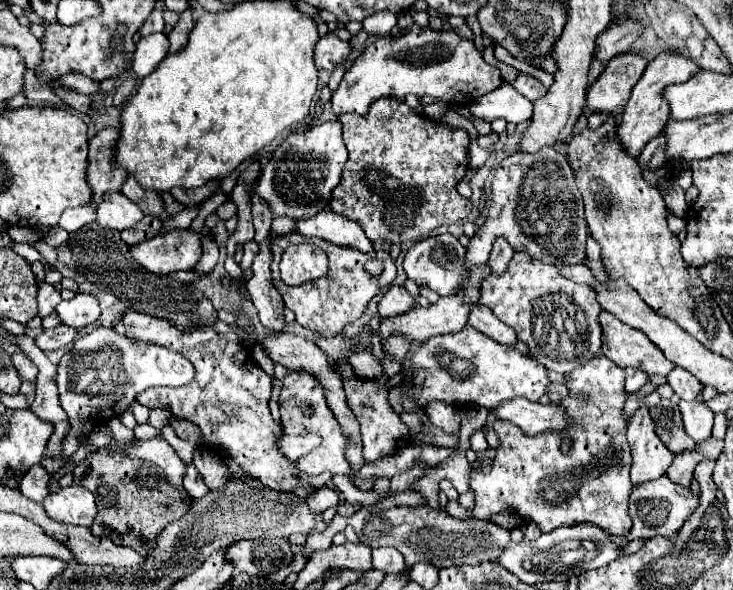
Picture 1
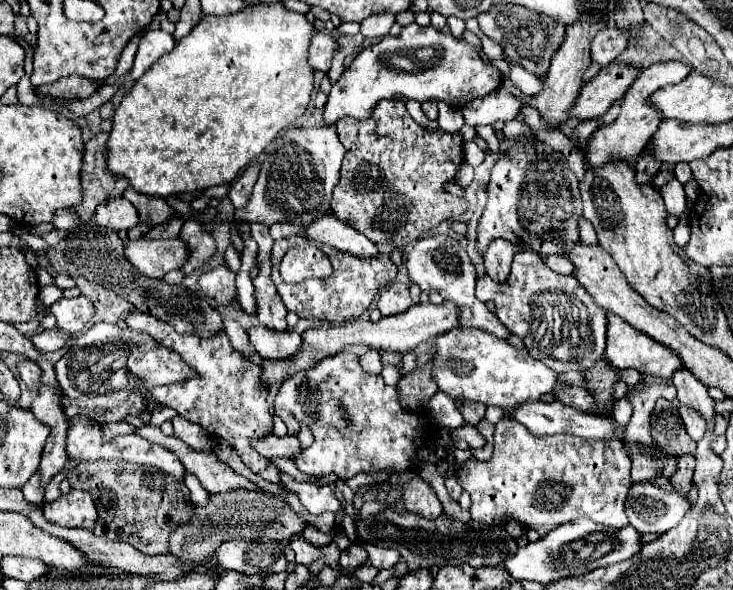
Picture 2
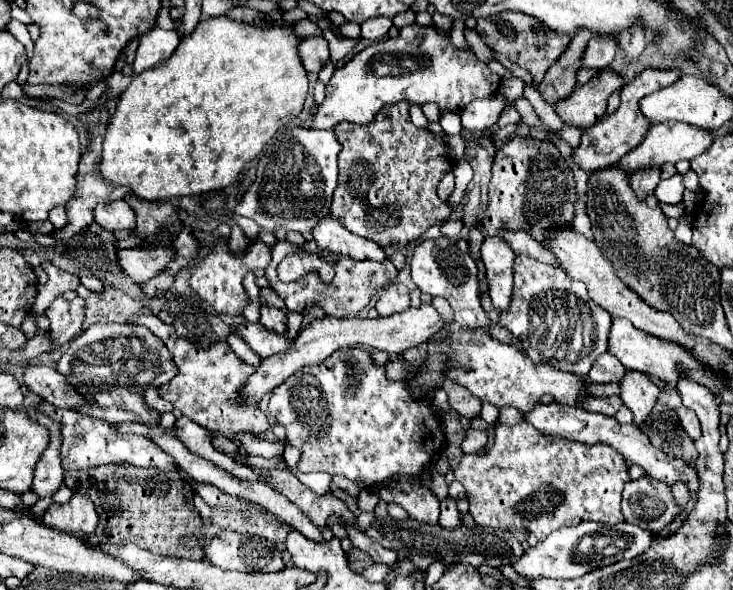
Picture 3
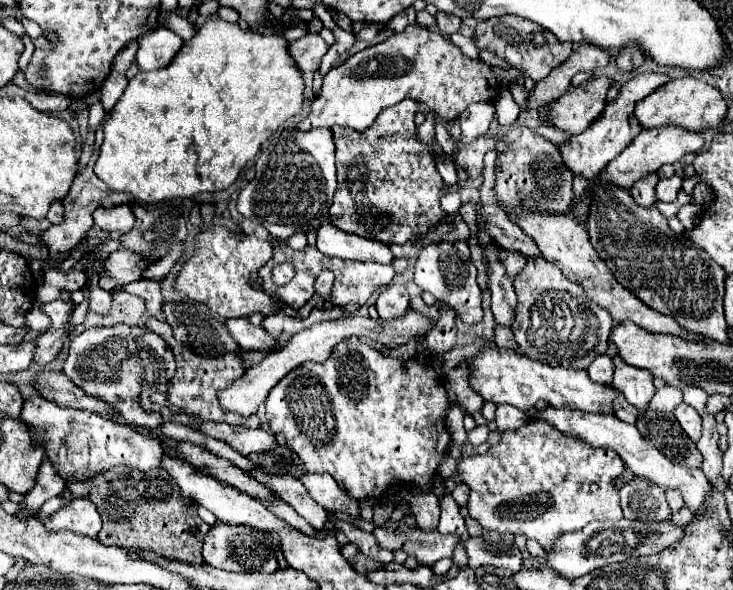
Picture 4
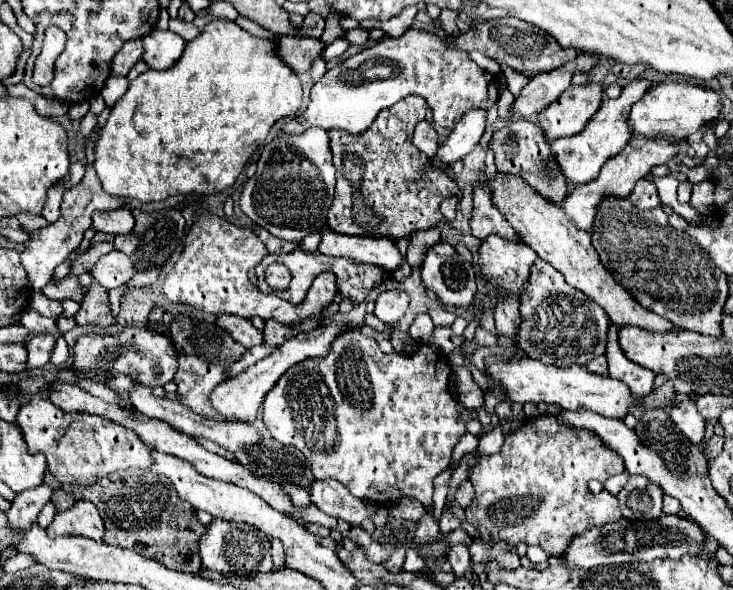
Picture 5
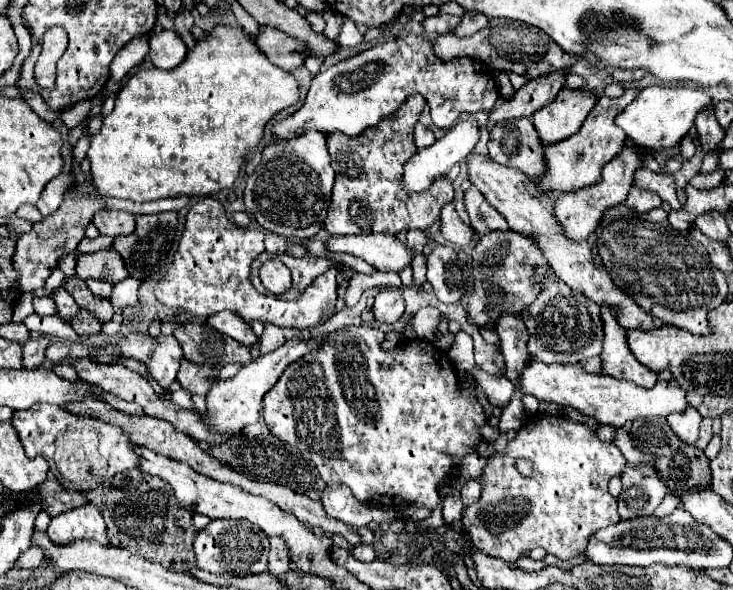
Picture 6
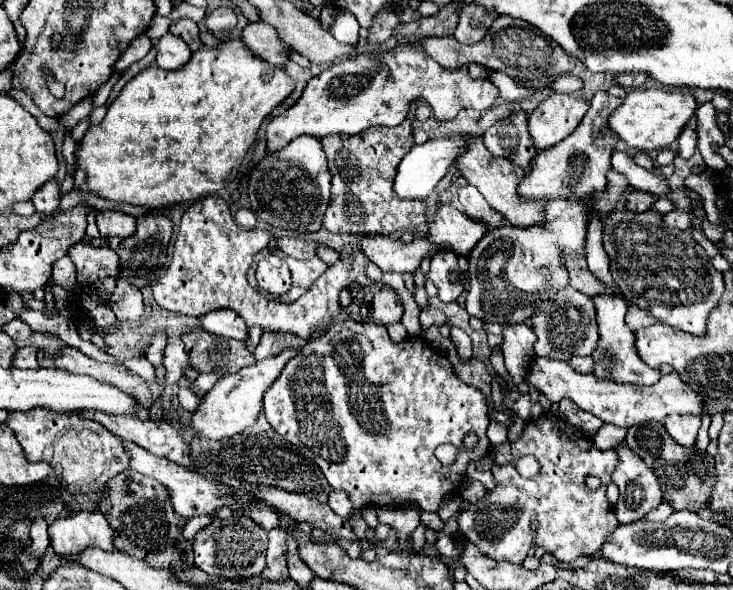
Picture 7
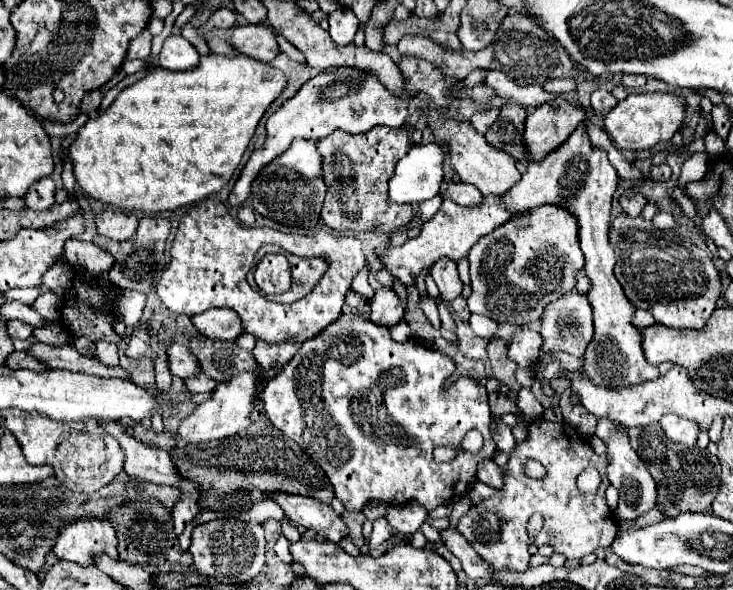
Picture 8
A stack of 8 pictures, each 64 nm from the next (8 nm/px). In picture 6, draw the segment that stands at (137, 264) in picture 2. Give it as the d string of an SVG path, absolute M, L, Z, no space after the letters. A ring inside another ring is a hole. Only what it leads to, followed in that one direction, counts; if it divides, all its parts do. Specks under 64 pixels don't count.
M100 250L92 254L80 254L76 260L76 276L80 280L106 280L116 284L128 276L124 260L116 250Z

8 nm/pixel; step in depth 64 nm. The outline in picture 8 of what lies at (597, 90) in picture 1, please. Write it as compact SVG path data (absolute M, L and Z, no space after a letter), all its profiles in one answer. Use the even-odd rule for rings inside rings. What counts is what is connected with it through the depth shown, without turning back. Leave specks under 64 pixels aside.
M566 100L542 104L530 110L524 130L524 164L530 160L544 160L548 154L552 154L560 144L564 144L564 140L578 128L582 120L584 110Z

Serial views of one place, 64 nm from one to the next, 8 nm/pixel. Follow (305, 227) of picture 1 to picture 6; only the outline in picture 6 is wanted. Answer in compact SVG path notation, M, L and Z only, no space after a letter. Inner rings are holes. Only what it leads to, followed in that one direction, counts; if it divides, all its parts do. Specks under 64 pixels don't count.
M370 234L370 236L332 236L326 244L332 252L344 252L366 260L380 272L402 272L412 264L412 250L396 236Z

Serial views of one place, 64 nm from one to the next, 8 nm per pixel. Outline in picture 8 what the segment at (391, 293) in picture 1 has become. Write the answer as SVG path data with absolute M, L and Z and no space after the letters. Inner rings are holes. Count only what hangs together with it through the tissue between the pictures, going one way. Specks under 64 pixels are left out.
M392 288L376 290L374 298L370 300L370 308L372 308L370 320L380 326L386 326L386 328L396 326L404 316L402 300L398 298L398 294Z

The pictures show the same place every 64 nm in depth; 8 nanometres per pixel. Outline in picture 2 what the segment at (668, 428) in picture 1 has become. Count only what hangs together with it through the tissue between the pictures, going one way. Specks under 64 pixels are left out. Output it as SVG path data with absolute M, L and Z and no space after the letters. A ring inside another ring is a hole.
M660 398L652 410L652 418L650 418L650 428L652 428L652 438L654 442L668 454L672 456L684 456L684 454L694 454L696 452L696 442L684 432L684 424L680 420L680 414L678 414L678 400L664 400Z

